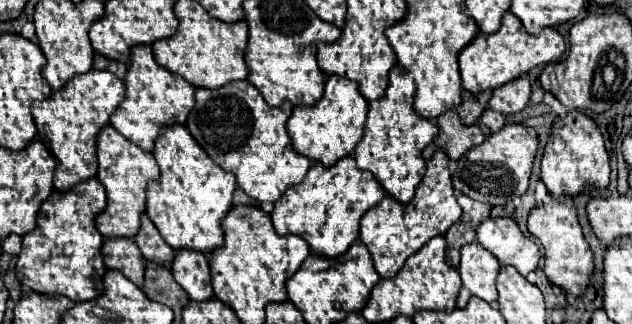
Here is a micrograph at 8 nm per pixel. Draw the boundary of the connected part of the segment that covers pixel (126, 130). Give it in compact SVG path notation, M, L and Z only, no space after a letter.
M135 46L135 50L131 50L131 66L125 76L125 88L125 100L119 104L115 114L111 114L111 126L145 152L153 152L163 126L185 124L191 108L195 106L195 88L187 80L163 70L163 66L155 62L151 46Z

